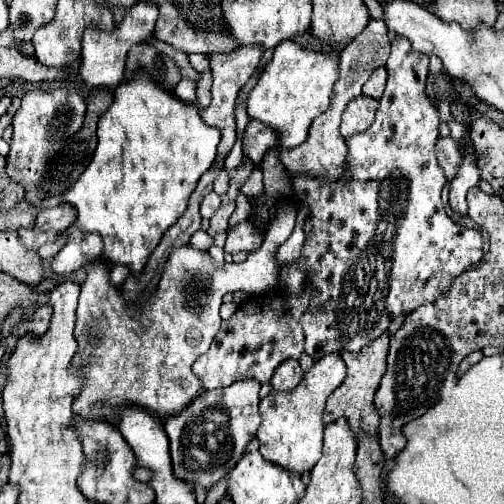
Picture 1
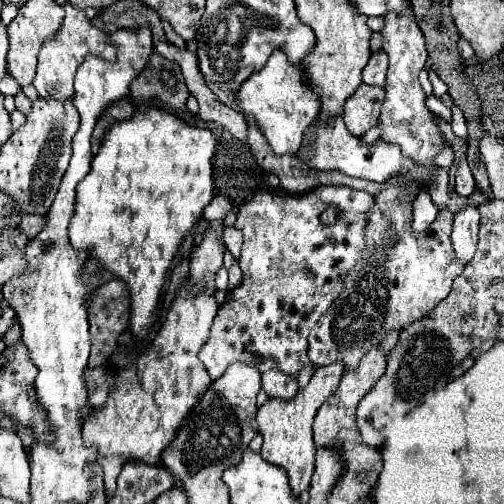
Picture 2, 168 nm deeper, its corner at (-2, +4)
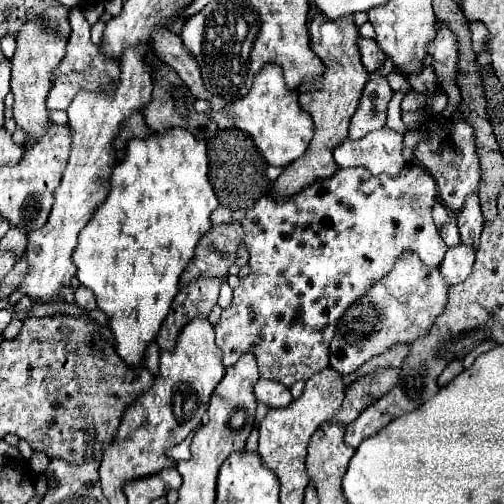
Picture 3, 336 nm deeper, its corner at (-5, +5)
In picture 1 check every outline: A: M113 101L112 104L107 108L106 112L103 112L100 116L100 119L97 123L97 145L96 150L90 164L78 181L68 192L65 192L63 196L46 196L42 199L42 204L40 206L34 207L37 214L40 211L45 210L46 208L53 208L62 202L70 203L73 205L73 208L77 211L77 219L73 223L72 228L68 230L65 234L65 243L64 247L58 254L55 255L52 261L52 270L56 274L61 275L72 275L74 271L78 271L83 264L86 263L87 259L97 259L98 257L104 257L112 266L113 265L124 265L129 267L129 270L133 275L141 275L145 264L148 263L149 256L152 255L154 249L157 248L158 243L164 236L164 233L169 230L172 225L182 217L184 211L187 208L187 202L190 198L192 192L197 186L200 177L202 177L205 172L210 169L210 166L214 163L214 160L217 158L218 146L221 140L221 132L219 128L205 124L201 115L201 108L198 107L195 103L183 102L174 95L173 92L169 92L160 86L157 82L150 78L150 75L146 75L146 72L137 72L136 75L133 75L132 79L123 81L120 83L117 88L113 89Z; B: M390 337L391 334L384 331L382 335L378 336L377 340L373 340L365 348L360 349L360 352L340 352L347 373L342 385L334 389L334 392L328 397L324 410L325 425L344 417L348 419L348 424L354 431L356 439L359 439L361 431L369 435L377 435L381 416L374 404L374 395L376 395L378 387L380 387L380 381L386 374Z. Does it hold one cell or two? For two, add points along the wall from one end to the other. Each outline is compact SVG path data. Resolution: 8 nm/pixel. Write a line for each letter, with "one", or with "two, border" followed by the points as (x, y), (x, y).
A: two, border (72, 228), (96, 232), (102, 240), (102, 255)
B: one

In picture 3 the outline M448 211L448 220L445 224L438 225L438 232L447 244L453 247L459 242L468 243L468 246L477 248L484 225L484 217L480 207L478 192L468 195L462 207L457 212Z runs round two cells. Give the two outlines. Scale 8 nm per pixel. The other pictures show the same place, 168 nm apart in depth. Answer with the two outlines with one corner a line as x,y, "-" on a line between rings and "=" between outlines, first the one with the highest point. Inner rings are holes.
478,192
469,194
455,215
459,226
460,242
477,248
484,225
=
446,208
446,210
448,211
448,220
445,224
438,225
438,232
441,239
447,244
447,248
450,248
459,244
460,233
455,212
451,211
449,208

